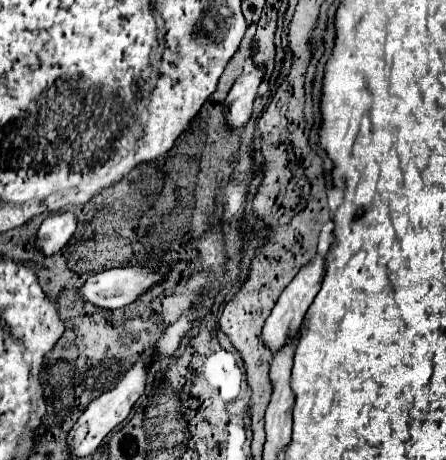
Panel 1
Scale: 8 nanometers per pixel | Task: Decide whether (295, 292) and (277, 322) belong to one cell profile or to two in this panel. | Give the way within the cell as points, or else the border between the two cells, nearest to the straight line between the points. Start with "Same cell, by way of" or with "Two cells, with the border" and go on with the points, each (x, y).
Same cell, by way of (276, 321)

